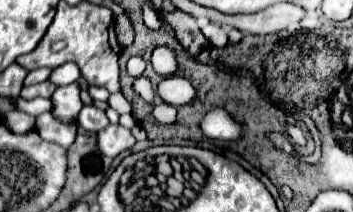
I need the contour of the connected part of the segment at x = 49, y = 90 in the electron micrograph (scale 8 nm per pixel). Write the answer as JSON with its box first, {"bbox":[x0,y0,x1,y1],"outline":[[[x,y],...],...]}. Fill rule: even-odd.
{"bbox":[21,81,57,99],"outline":[[[43,81],[43,83],[37,83],[37,85],[23,87],[23,89],[21,89],[21,97],[23,97],[23,99],[35,99],[35,97],[51,97],[55,89],[57,89],[57,85],[55,85],[55,83],[51,83],[51,81]]]}

